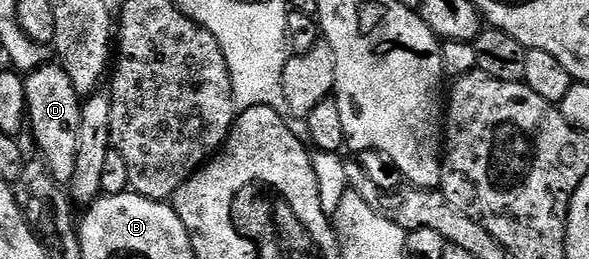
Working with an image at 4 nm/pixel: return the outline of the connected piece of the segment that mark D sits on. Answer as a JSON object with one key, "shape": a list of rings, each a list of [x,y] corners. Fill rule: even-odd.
{"shape":[[[45,65],[31,72],[24,80],[24,92],[28,98],[26,123],[27,126],[32,126],[31,136],[44,154],[50,173],[62,185],[68,185],[72,179],[70,198],[73,204],[80,206],[81,203],[81,208],[84,209],[91,207],[93,201],[99,199],[105,190],[104,175],[100,170],[107,165],[108,155],[100,147],[94,148],[93,151],[84,151],[80,155],[82,96],[74,89],[70,77],[59,65]],[[76,163],[84,167],[84,171],[76,171]]]}

